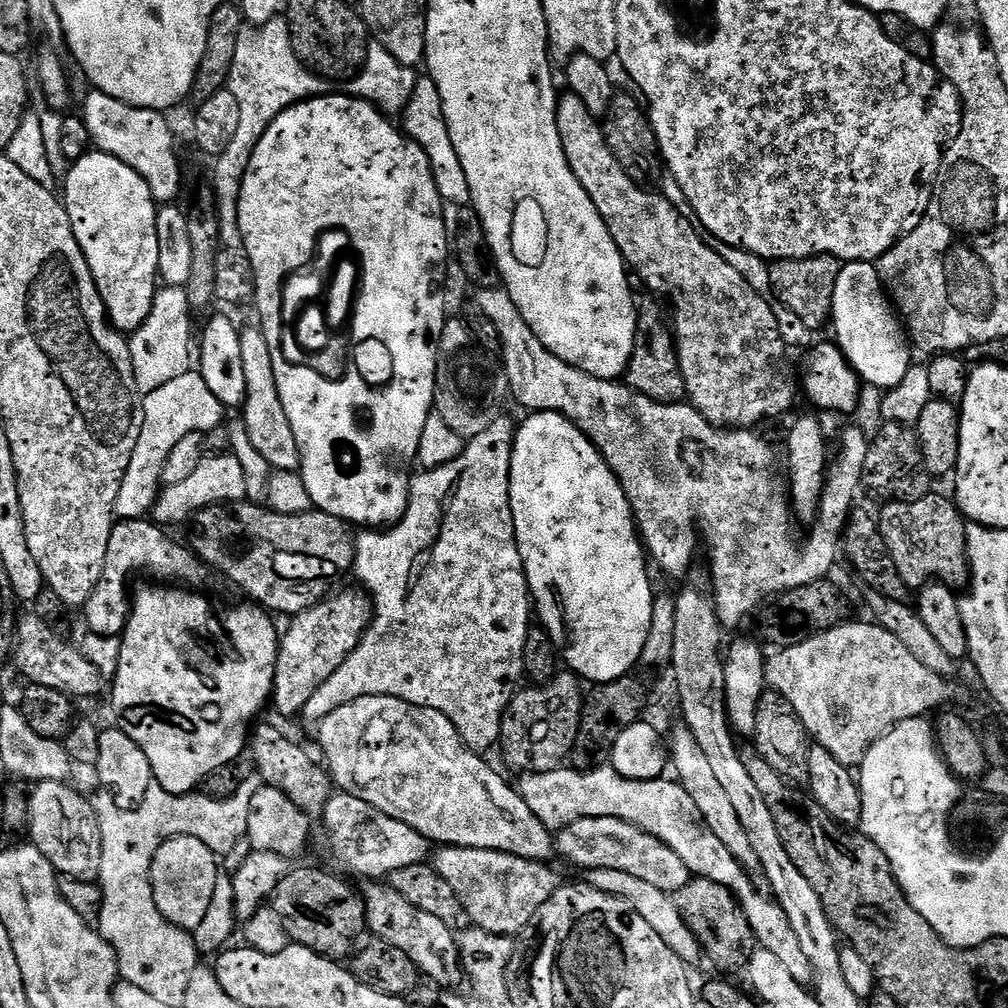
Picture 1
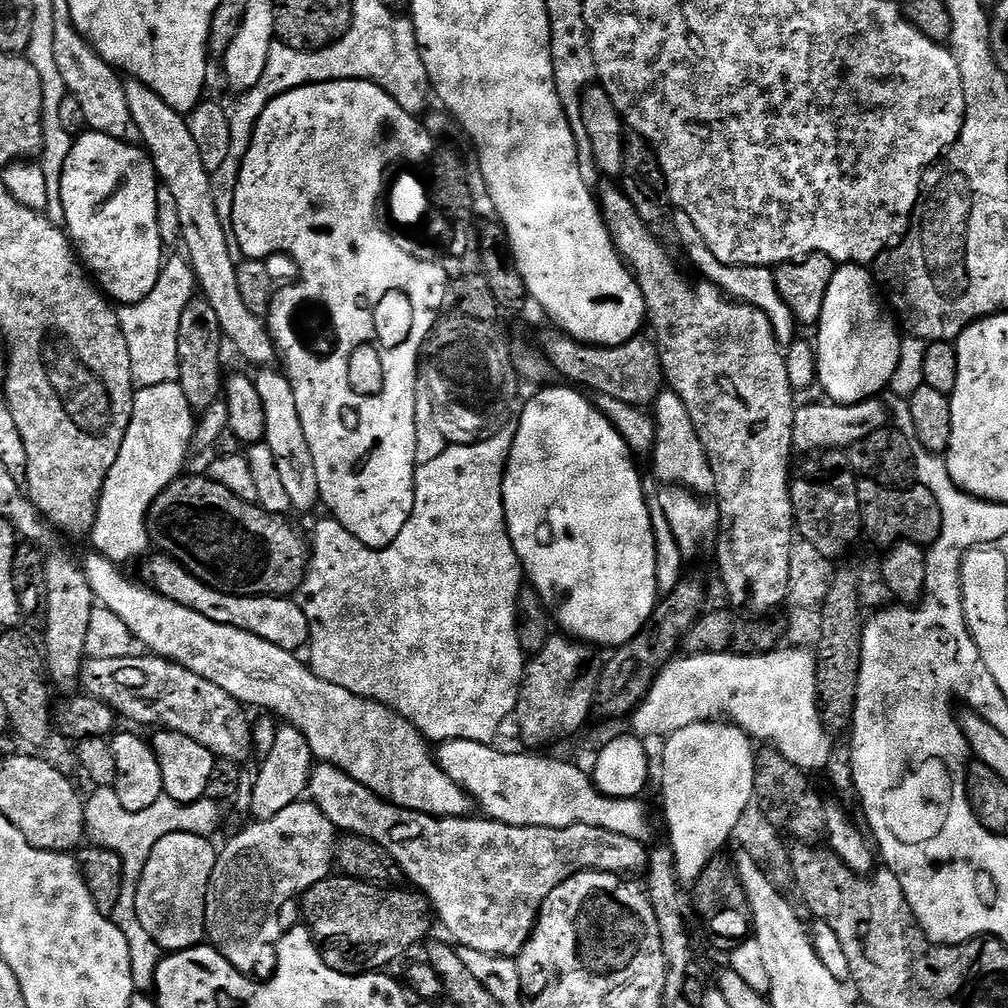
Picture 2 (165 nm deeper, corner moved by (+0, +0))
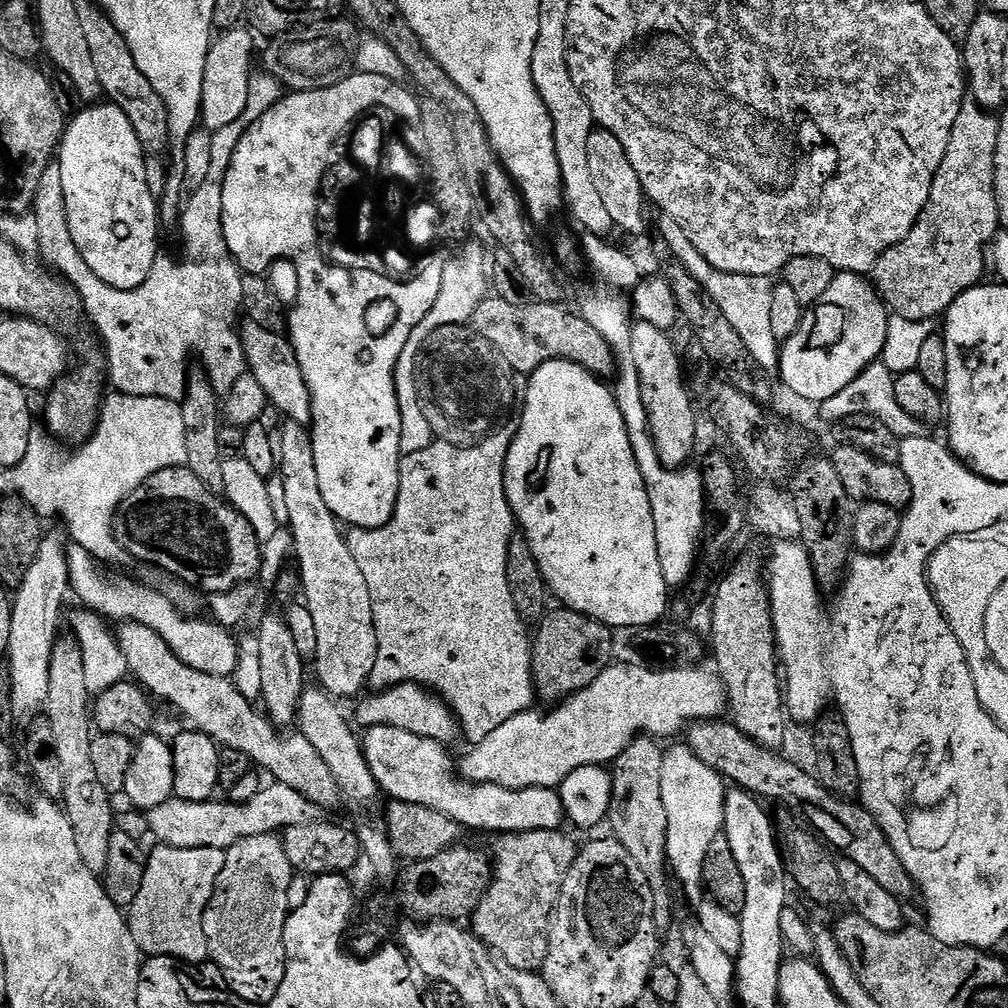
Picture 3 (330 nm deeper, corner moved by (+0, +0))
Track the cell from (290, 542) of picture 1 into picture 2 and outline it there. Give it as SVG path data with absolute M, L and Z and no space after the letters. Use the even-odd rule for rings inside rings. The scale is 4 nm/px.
M182 474L173 484L166 486L150 506L148 539L151 547L220 592L235 596L291 597L304 581L306 540L296 533L295 526L288 521L290 519L268 513L256 502L238 498L238 494L230 494L230 490L213 480L211 475L188 475Z

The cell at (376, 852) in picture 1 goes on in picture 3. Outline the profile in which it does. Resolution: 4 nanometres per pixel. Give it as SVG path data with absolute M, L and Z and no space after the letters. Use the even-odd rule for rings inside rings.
M279 835L240 840L233 848L227 849L222 874L218 874L214 894L206 906L204 933L211 963L219 969L238 998L242 998L250 1006L267 1006L284 981L288 961L284 949L284 927L289 914L287 891L293 875L292 863L290 858L286 858L284 842Z

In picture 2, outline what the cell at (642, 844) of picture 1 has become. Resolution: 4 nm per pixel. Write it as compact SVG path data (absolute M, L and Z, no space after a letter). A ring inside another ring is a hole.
M320 762L313 767L312 774L308 778L307 795L310 797L311 803L317 804L322 810L322 814L326 814L326 818L330 818L332 825L341 833L362 836L365 840L377 844L378 847L385 848L394 858L394 862L400 868L406 880L408 876L409 881L407 880L407 883L415 886L427 896L428 902L432 906L433 913L438 917L439 923L441 920L444 923L445 930L453 936L451 939L461 948L482 950L482 954L511 956L513 958L519 957L521 950L524 949L526 942L530 939L533 930L536 928L536 919L540 917L541 904L543 904L546 898L550 898L550 894L558 885L569 880L571 876L576 876L580 872L612 872L615 876L628 876L629 874L636 874L632 872L643 873L648 867L650 852L646 847L645 841L626 838L626 834L614 834L610 830L602 830L598 826L582 826L581 824L575 824L569 828L539 828L538 826L515 828L509 824L503 824L497 820L487 818L472 820L473 817L471 815L431 816L430 814L422 814L421 812L406 810L393 804L387 804L378 794L366 790L366 786L362 786L362 782L354 782L354 778L350 778L350 774L338 770L333 764Z

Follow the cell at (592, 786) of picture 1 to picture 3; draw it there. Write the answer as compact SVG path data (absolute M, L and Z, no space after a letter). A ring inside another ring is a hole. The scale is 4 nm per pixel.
M376 724L373 728L367 729L362 736L362 747L364 749L364 757L370 766L370 770L374 774L377 784L380 786L381 793L385 797L392 800L401 800L407 804L421 804L430 810L438 810L442 814L446 814L446 818L450 818L461 829L468 830L473 828L476 832L492 832L491 834L503 834L505 832L533 832L534 830L546 830L547 832L555 832L561 827L560 823L565 823L564 807L562 806L562 798L559 791L554 788L523 788L522 790L514 790L506 786L494 786L493 784L470 784L467 780L458 775L457 769L454 767L454 760L448 757L449 749L445 745L440 744L436 740L430 738L422 738L418 734L410 734L410 730L398 730L389 724Z

